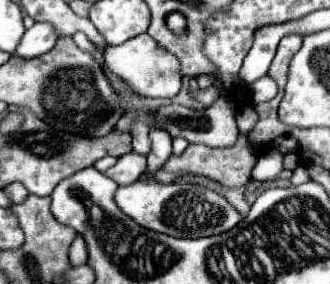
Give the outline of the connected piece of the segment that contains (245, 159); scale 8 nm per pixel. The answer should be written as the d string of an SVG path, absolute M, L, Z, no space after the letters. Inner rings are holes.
M239 136L239 142L235 146L223 148L223 150L213 150L209 146L191 144L191 146L187 146L187 150L179 158L171 156L169 162L155 174L155 178L163 184L173 184L175 180L179 180L185 174L195 174L195 176L205 176L205 178L217 180L219 184L223 184L227 188L239 188L239 186L245 186L251 180L251 170L255 168L257 160L259 160L259 154L247 142L245 136Z

